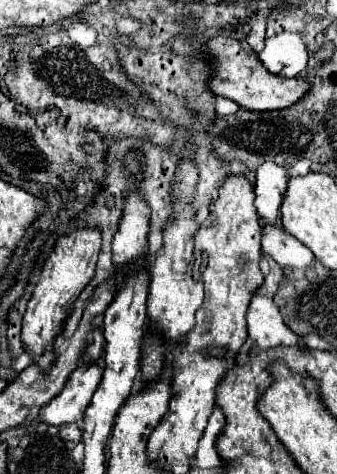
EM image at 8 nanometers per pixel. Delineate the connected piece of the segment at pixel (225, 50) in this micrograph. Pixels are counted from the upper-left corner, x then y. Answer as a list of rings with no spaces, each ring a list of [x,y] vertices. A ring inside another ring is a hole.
[[[218,35],[206,45],[206,53],[212,57],[212,65],[216,69],[214,79],[210,83],[210,89],[226,99],[232,99],[240,107],[248,111],[280,111],[294,103],[298,103],[310,89],[310,83],[296,77],[296,79],[282,79],[278,75],[272,75],[262,61],[258,59],[256,51],[246,43],[232,37]]]

